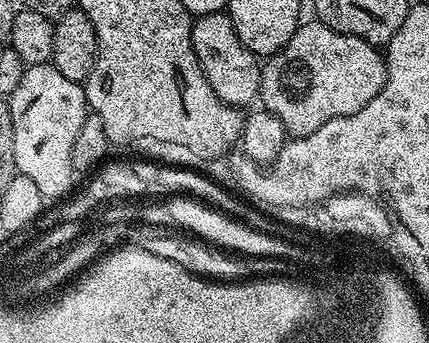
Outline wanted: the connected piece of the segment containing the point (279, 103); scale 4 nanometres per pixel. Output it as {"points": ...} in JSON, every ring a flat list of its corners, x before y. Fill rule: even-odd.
{"points":[[319,19,312,20,298,24,289,42,264,62,261,71,260,104,282,121,293,139,311,135,323,123,367,107,385,82,386,58,378,46,343,35]]}

